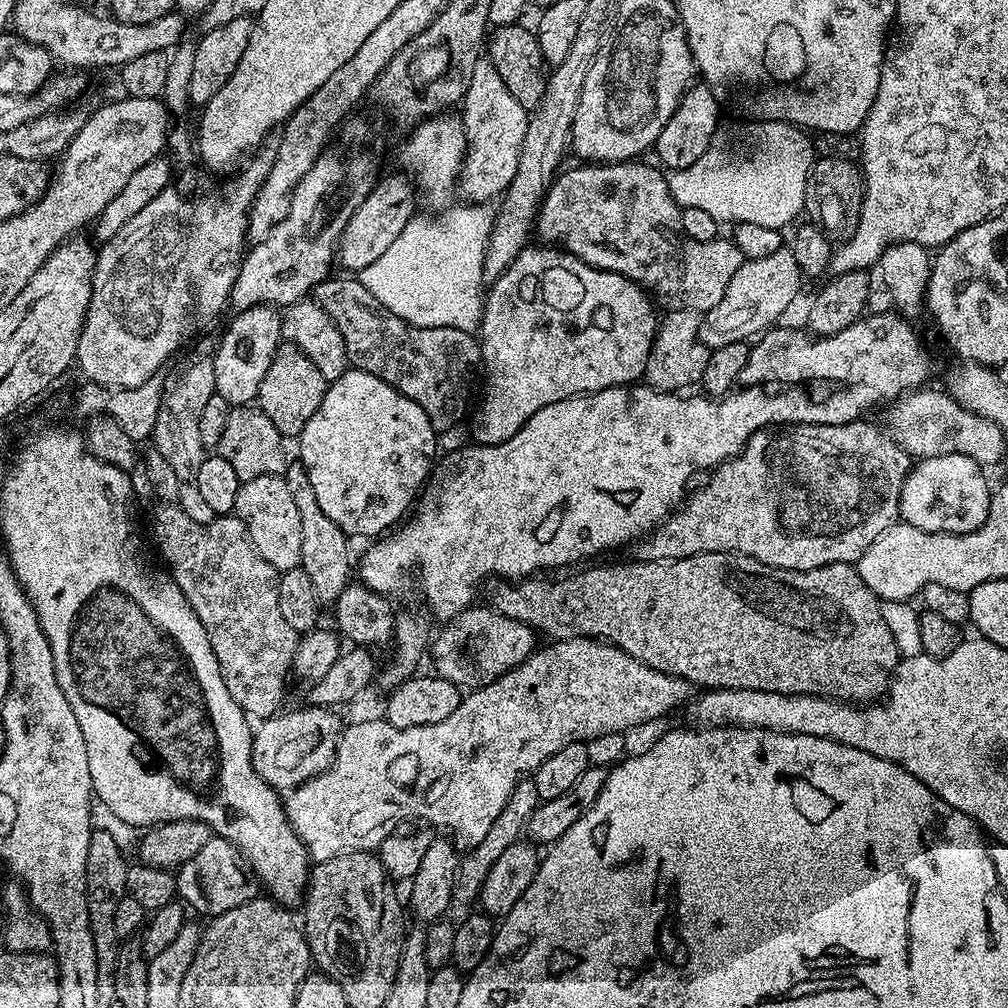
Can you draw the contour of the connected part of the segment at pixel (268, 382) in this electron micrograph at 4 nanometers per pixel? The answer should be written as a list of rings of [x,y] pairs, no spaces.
[[[281,343],[270,362],[270,370],[266,370],[266,378],[262,378],[258,407],[285,438],[296,438],[306,422],[310,422],[314,410],[318,410],[328,386],[329,381],[322,378],[322,370],[318,370],[296,346]]]

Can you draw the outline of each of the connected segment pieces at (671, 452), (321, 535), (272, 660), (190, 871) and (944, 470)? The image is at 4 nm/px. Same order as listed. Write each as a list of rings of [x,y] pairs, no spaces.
[[[888,312],[882,313],[881,316],[865,315],[850,326],[846,326],[846,330],[833,336],[815,337],[804,330],[791,332],[788,328],[780,328],[781,326],[767,329],[751,345],[746,366],[737,378],[735,388],[727,396],[719,398],[709,398],[704,394],[688,396],[692,394],[661,392],[659,388],[651,386],[607,388],[590,392],[587,396],[571,396],[562,402],[550,402],[550,406],[542,406],[542,410],[538,410],[538,414],[534,414],[534,418],[530,418],[530,422],[526,422],[522,430],[518,430],[518,434],[514,434],[506,442],[501,444],[472,442],[469,443],[469,448],[456,448],[449,456],[441,455],[415,501],[414,511],[410,518],[405,519],[391,535],[384,538],[389,538],[389,540],[381,539],[376,542],[381,542],[381,544],[365,550],[364,557],[360,560],[359,583],[365,584],[375,592],[393,594],[392,592],[399,590],[404,576],[417,572],[420,575],[420,592],[424,595],[425,602],[432,607],[433,614],[440,619],[440,622],[447,622],[453,620],[458,614],[462,614],[467,608],[473,607],[475,600],[472,599],[476,596],[476,587],[479,586],[480,580],[486,579],[487,576],[496,575],[496,578],[501,581],[515,582],[547,573],[544,572],[547,568],[564,568],[567,564],[576,564],[579,560],[586,559],[587,556],[596,556],[599,552],[608,552],[611,548],[620,548],[623,544],[630,543],[631,545],[639,541],[681,507],[689,491],[688,483],[691,482],[695,472],[707,473],[711,469],[719,468],[725,460],[730,459],[731,456],[737,456],[744,449],[744,443],[760,429],[794,424],[849,424],[861,419],[868,414],[864,412],[878,407],[879,404],[887,405],[898,397],[905,396],[907,392],[915,392],[917,388],[925,387],[929,383],[928,352],[920,348],[920,340],[916,337],[915,330],[908,325],[911,323],[899,314]]]
[[[299,462],[289,463],[283,473],[286,486],[290,486],[290,495],[298,505],[298,515],[302,517],[302,554],[300,555],[300,567],[310,574],[310,586],[314,586],[314,594],[321,605],[335,605],[338,594],[350,582],[348,576],[348,544],[349,537],[330,518],[318,503],[314,495],[314,486],[310,486],[310,478],[306,474],[304,465]]]
[[[160,502],[152,512],[152,540],[164,559],[163,567],[169,576],[182,590],[186,602],[198,614],[198,622],[206,630],[206,638],[210,638],[210,646],[214,650],[214,658],[218,658],[218,666],[222,678],[226,682],[226,690],[238,702],[238,706],[249,717],[257,721],[267,720],[281,711],[280,699],[284,696],[284,683],[292,672],[292,659],[296,653],[298,633],[286,626],[286,618],[282,618],[282,610],[278,610],[278,582],[280,573],[254,546],[248,537],[246,526],[234,514],[217,516],[209,524],[194,522],[176,502]]]
[[[212,834],[206,846],[195,854],[194,858],[182,865],[175,873],[176,895],[189,909],[201,912],[207,918],[215,918],[226,914],[226,910],[234,910],[247,900],[253,899],[253,877],[244,863],[239,848],[226,842],[221,836]]]
[[[942,454],[932,458],[920,458],[912,465],[908,476],[904,479],[900,495],[900,520],[910,526],[918,526],[918,530],[927,532],[973,532],[986,522],[990,510],[990,487],[984,477],[985,469],[974,458],[964,454]]]

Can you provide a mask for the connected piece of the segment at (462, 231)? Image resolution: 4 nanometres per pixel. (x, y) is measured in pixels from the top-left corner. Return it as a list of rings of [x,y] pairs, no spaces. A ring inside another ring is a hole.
[[[492,202],[453,207],[447,214],[436,214],[433,220],[413,218],[398,234],[398,239],[386,249],[382,258],[370,262],[358,274],[358,279],[386,310],[390,310],[407,324],[419,328],[457,328],[475,333],[480,326],[480,318],[484,315],[486,299],[486,281],[484,278],[484,255],[488,249],[488,239],[492,233],[492,223],[496,220],[497,205]]]

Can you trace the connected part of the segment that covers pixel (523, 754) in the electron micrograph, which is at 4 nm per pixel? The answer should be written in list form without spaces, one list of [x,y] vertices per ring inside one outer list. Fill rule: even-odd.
[[[575,636],[569,640],[552,640],[548,645],[537,647],[532,655],[516,668],[511,668],[508,672],[503,672],[497,680],[492,680],[484,684],[481,688],[469,691],[461,699],[458,710],[450,714],[450,718],[442,718],[434,726],[412,726],[410,728],[399,728],[390,723],[387,718],[380,720],[360,720],[357,724],[352,724],[343,729],[336,743],[336,753],[332,759],[332,765],[322,774],[310,778],[305,784],[300,784],[297,788],[291,789],[283,801],[284,813],[288,816],[288,824],[296,832],[296,836],[304,843],[304,849],[308,851],[309,857],[313,861],[332,859],[342,855],[344,852],[364,851],[371,852],[379,849],[381,842],[387,836],[392,835],[401,827],[403,820],[425,820],[433,829],[445,828],[457,849],[467,850],[478,846],[482,838],[486,838],[490,826],[494,826],[494,818],[502,814],[502,806],[514,794],[520,781],[529,774],[534,774],[550,754],[558,754],[567,744],[583,744],[602,734],[614,734],[615,732],[627,733],[628,728],[636,728],[639,724],[648,724],[651,720],[660,720],[667,712],[672,712],[675,708],[683,709],[685,705],[693,699],[694,685],[688,680],[683,680],[677,676],[671,676],[665,672],[654,670],[626,654],[621,648],[615,648],[610,643],[602,640],[592,640],[588,636]]]

